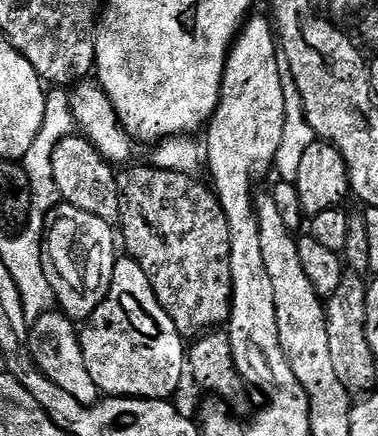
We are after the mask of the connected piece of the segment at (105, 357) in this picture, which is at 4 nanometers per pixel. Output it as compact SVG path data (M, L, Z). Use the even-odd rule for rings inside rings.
M127 254L117 259L104 301L88 317L79 329L78 335L86 370L90 370L90 378L94 378L101 393L108 396L139 396L141 400L168 400L175 394L180 379L186 376L185 337L181 336L174 322L170 322L170 314L162 310L150 286L150 278L146 278L142 266L138 266L138 262Z

